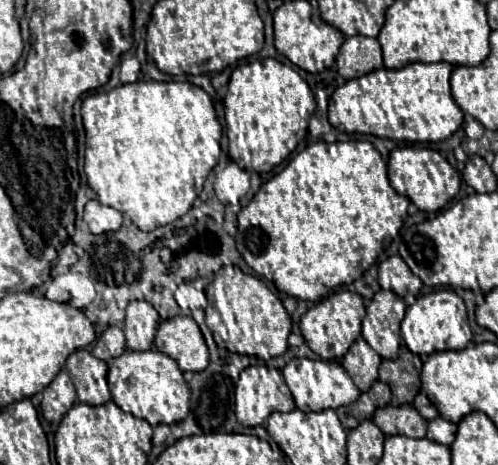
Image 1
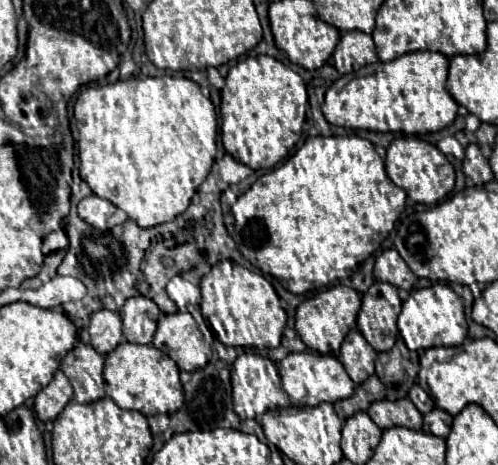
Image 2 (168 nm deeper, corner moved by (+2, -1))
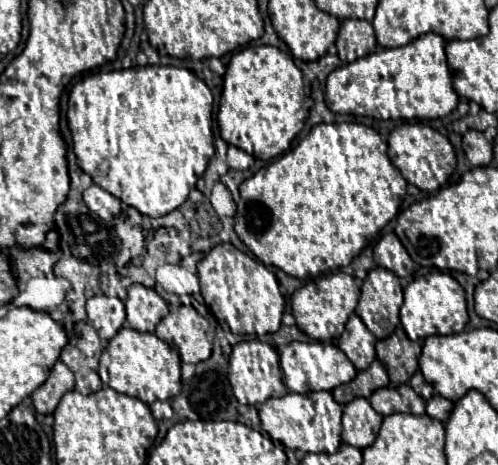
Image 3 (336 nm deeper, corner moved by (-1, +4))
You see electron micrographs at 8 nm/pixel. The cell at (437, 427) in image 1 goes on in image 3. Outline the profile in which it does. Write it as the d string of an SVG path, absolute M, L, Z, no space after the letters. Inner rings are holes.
M434 394L428 402L426 402L426 414L440 420L440 422L446 422L450 412L452 412L452 402L440 394Z

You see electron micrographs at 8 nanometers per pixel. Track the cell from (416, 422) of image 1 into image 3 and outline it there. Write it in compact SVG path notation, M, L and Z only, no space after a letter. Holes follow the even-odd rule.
M400 384L396 388L376 390L370 396L370 404L382 416L396 414L396 412L424 414L424 408L426 408L426 402L408 384Z

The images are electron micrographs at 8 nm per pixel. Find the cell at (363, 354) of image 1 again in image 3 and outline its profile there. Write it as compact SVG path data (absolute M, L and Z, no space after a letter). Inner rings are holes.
M356 314L348 318L346 330L342 332L342 338L338 338L338 344L340 340L342 340L340 350L344 350L344 354L356 366L356 370L366 370L376 358L376 352L374 352L376 338Z

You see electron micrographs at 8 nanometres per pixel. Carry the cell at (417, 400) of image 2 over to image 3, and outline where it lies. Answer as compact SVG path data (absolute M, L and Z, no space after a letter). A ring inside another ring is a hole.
M416 370L414 376L410 378L410 386L412 386L412 388L416 390L416 394L420 394L424 400L428 400L428 398L434 394L432 384L428 384L428 382L424 380L424 376L420 374L420 370Z

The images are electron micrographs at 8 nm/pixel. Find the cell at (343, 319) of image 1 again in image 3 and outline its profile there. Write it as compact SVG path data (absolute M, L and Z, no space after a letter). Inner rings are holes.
M336 272L336 274L326 274L318 276L304 286L300 286L292 294L292 314L296 318L296 326L308 334L312 340L320 342L336 342L340 334L344 332L348 316L354 312L356 302L360 298L360 288L356 286L354 278L346 272Z

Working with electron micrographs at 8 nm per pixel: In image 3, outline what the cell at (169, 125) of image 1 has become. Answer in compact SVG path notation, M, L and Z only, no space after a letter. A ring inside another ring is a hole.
M134 66L128 70L118 70L118 72L104 72L104 74L90 74L84 80L76 82L74 88L70 90L70 98L68 98L68 128L72 134L72 142L74 142L74 154L78 160L78 166L92 176L92 180L102 186L104 190L108 190L110 194L116 194L116 198L120 198L124 204L134 206L138 212L150 216L150 218L158 218L164 216L172 210L176 210L190 194L190 190L196 186L196 180L204 174L208 160L214 156L214 138L212 138L212 110L214 97L210 88L190 70L186 68L176 68L176 66ZM102 158L110 160L110 170L108 174L100 174L98 172L98 164Z

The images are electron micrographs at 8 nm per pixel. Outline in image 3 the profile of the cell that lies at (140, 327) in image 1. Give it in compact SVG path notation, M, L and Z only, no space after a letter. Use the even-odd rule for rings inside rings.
M132 284L126 298L126 322L138 332L154 332L156 324L168 314L168 304L142 284Z

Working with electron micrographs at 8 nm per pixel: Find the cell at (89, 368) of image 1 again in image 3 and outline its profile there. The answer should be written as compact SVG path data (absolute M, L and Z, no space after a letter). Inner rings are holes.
M76 322L74 332L68 344L62 348L62 362L76 376L76 390L80 394L92 394L102 388L102 380L98 376L98 360L104 350L104 344L98 332L88 322Z

